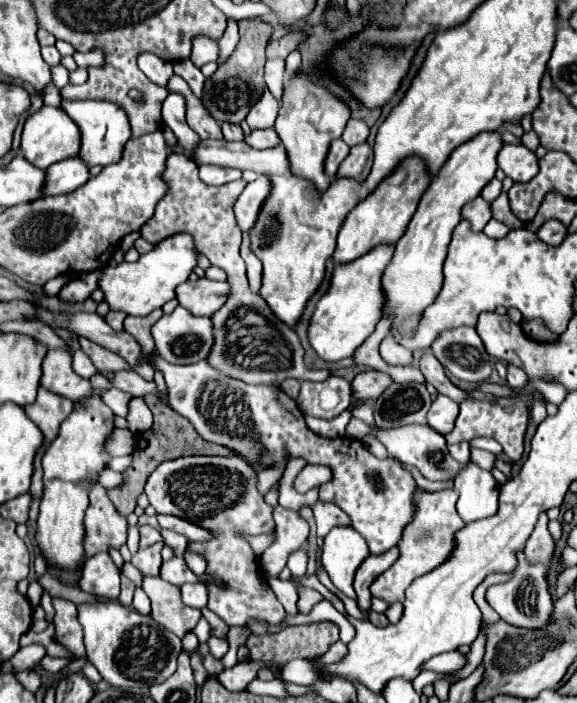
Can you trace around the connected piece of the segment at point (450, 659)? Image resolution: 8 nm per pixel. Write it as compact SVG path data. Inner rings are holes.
M449 651L449 653L441 653L441 655L433 657L431 661L425 661L421 671L435 671L435 673L445 673L445 671L457 669L459 665L463 665L463 655L461 655L459 651Z

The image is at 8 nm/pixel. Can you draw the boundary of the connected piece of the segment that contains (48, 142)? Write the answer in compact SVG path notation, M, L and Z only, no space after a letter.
M43 107L41 111L33 113L27 121L25 121L25 129L21 135L21 145L19 145L21 155L35 167L39 169L47 169L53 163L59 163L63 159L71 159L79 153L79 131L77 125L65 115L63 109L55 109L55 107Z

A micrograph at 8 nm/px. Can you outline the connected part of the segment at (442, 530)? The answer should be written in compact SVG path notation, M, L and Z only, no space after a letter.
M445 489L439 493L425 493L425 491L417 493L417 515L413 517L413 523L405 527L403 537L399 539L401 555L385 573L381 573L371 583L371 595L381 597L389 603L403 601L405 589L415 577L421 577L427 571L433 571L437 565L441 565L441 561L449 557L449 553L453 551L453 533L465 525L463 519L457 515L455 503L457 503L455 489Z

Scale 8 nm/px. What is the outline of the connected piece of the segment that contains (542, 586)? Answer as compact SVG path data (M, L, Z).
M521 553L519 565L513 571L513 579L507 583L489 587L485 593L485 599L505 623L519 627L519 629L543 629L553 619L553 601L551 601L551 595L547 591L545 573L547 573L545 567L529 565L527 557Z

